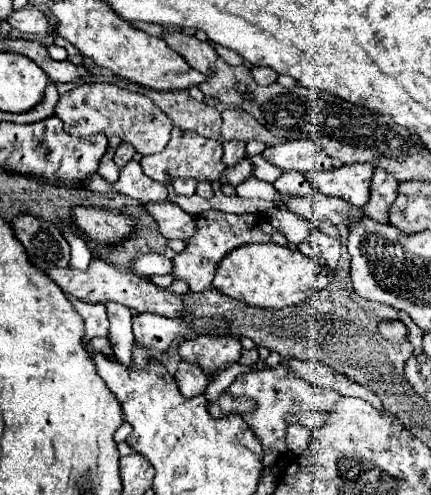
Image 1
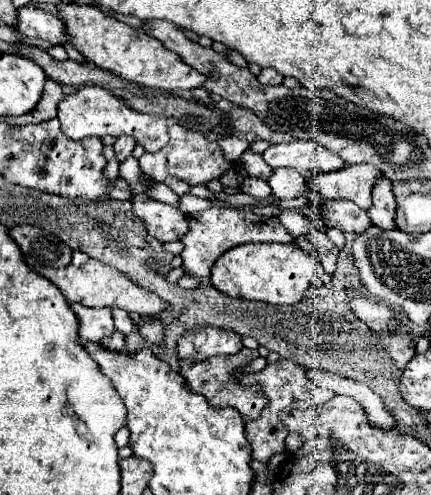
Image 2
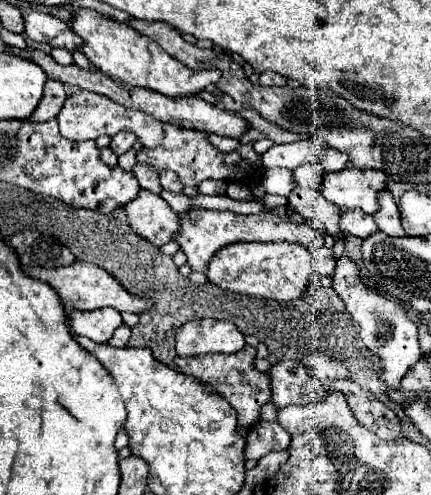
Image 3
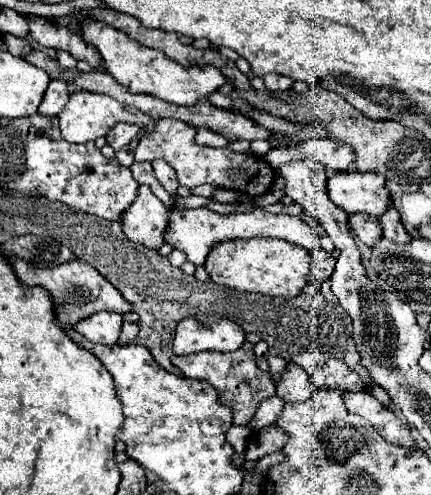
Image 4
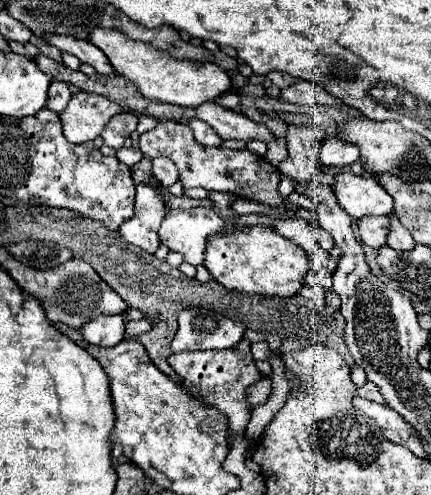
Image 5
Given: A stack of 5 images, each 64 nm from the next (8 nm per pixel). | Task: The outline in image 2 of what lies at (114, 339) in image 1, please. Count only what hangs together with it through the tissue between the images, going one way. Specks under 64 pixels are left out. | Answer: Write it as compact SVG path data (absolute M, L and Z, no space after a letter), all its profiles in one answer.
M110 308L112 310L112 318L114 318L114 326L118 332L122 332L124 336L128 336L134 330L132 318L128 312L124 312L122 308Z

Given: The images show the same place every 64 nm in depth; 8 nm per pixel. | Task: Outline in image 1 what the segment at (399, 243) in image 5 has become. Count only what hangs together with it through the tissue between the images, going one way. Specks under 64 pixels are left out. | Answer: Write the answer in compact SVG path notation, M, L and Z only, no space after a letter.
M380 168L374 170L372 176L372 188L370 188L370 200L364 206L366 216L378 220L378 222L388 222L388 208L394 202L398 182L390 172L384 172Z

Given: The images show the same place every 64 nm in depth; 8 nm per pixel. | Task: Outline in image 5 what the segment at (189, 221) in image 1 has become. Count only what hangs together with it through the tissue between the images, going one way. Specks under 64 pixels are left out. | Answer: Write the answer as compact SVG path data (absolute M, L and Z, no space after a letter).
M138 184L134 214L118 228L118 232L126 242L154 254L160 246L158 228L164 216L166 216L166 208L164 202L160 202L156 190L150 184Z

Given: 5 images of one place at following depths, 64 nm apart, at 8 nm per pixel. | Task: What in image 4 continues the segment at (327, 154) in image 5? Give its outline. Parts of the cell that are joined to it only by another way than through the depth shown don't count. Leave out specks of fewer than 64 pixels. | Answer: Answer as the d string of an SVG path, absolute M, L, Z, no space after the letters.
M316 138L316 140L288 144L284 148L272 148L264 156L264 162L272 164L272 168L278 168L280 164L288 164L300 158L312 158L324 164L328 170L344 172L354 162L354 152L346 144L338 144L328 138Z

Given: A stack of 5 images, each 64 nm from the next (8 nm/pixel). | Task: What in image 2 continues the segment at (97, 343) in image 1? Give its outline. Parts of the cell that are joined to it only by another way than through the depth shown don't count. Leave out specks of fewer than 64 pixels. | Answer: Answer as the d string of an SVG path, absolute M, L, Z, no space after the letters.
M114 332L112 336L100 340L100 346L108 348L108 350L112 350L112 348L124 348L124 344L126 344L126 342L124 342L124 336L122 336L120 332Z

